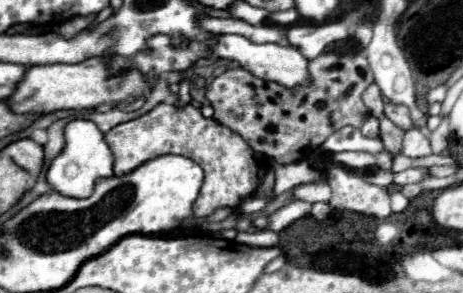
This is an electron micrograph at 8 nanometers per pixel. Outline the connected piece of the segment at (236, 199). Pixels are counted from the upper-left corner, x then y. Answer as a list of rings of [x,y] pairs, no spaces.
[[[159,103],[149,113],[107,131],[105,141],[115,157],[115,175],[127,175],[141,163],[167,153],[189,157],[201,165],[205,171],[205,183],[193,205],[195,217],[207,217],[219,207],[237,207],[243,199],[255,193],[265,175],[265,159],[253,153],[239,133],[219,125],[215,119],[205,119],[193,105],[177,109],[173,105]]]

